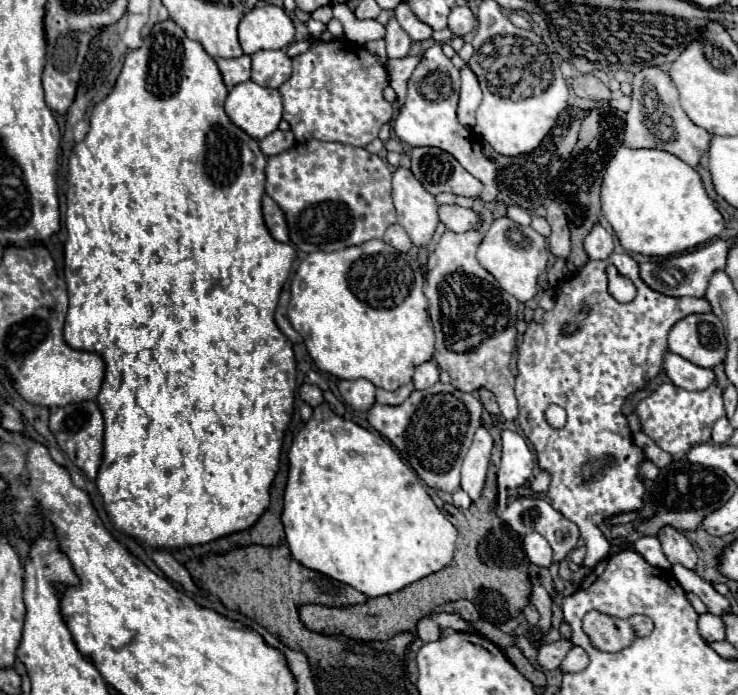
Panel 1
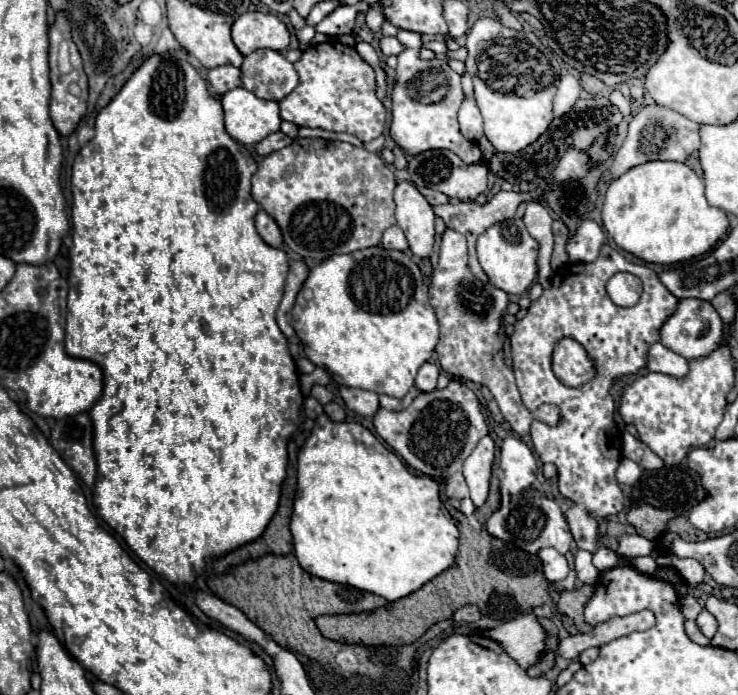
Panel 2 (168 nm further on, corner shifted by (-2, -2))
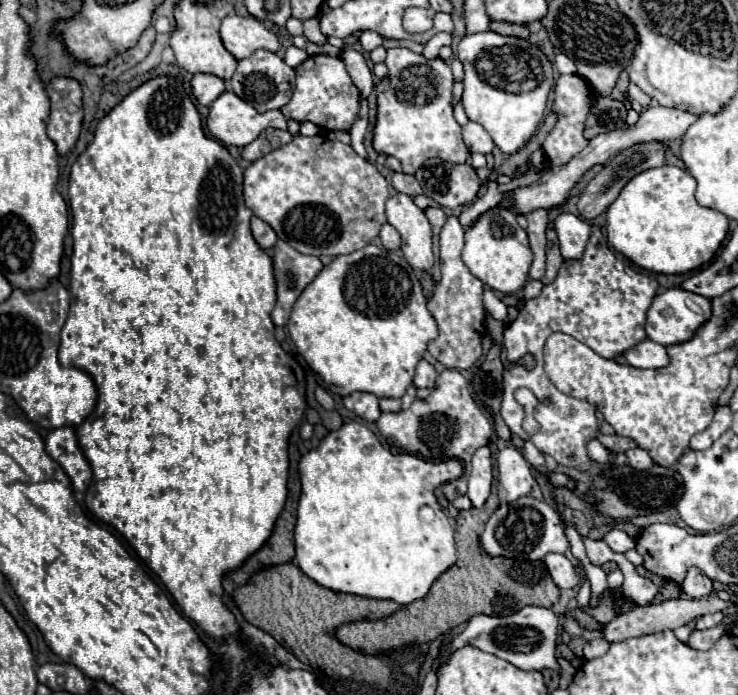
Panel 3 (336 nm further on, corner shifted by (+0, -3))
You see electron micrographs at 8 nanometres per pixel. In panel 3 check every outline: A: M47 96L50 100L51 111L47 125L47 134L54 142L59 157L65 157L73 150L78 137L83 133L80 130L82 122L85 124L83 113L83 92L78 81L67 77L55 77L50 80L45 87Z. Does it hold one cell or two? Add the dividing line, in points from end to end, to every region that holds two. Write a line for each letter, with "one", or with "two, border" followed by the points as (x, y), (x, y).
A: one

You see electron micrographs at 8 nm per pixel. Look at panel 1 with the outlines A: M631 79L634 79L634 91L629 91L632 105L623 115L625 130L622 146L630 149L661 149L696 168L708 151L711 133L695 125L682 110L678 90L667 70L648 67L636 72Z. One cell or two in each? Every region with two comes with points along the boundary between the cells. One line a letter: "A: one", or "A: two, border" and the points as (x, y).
A: one

